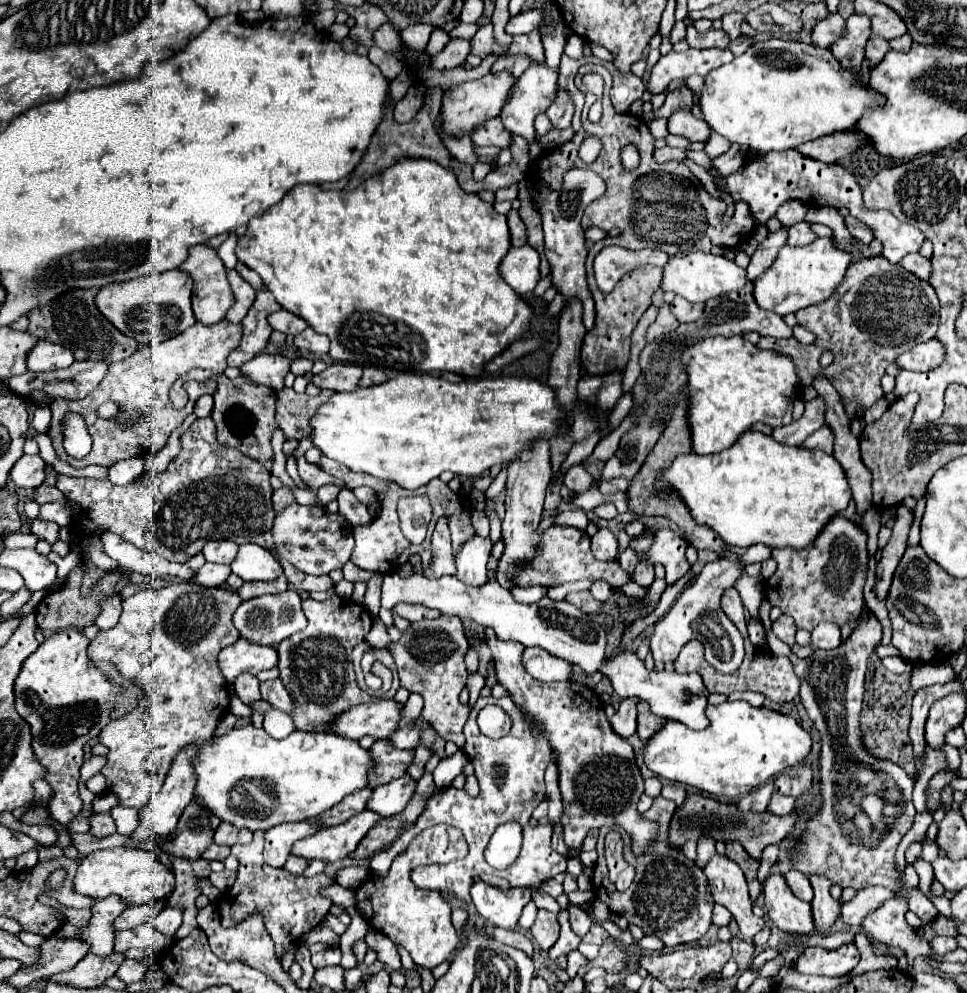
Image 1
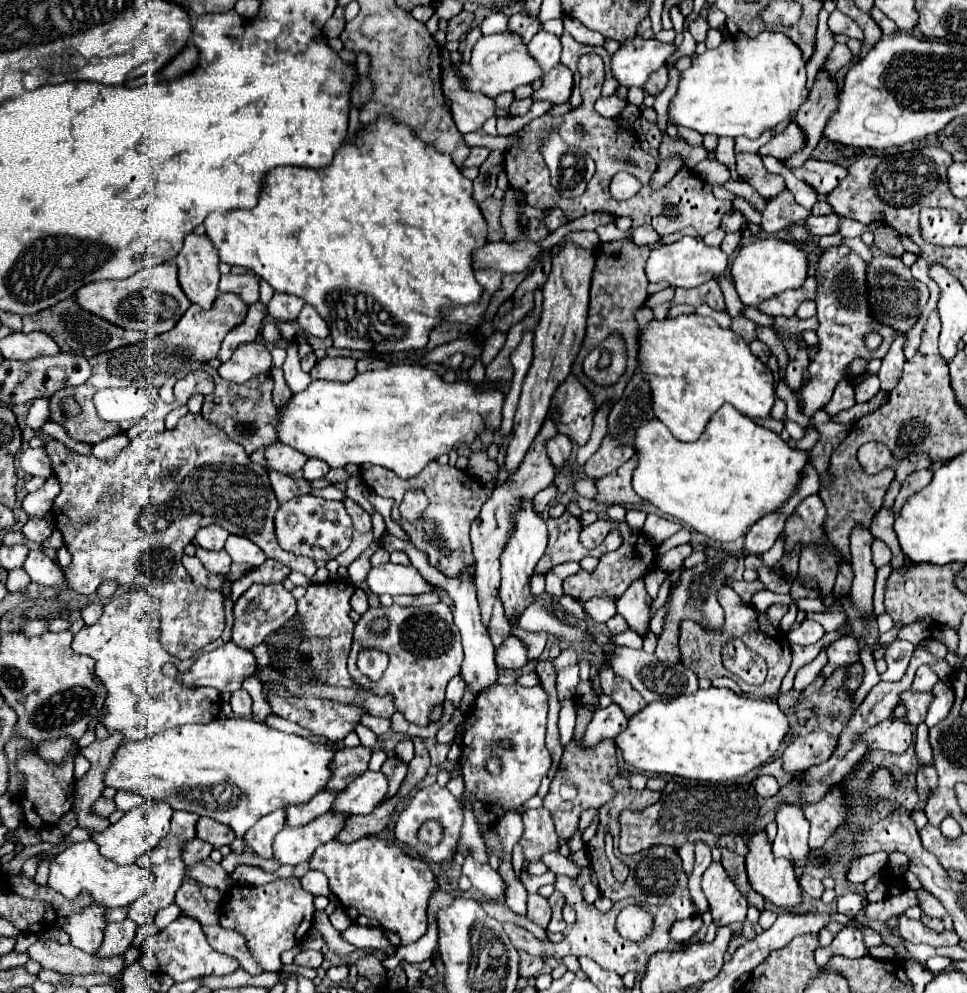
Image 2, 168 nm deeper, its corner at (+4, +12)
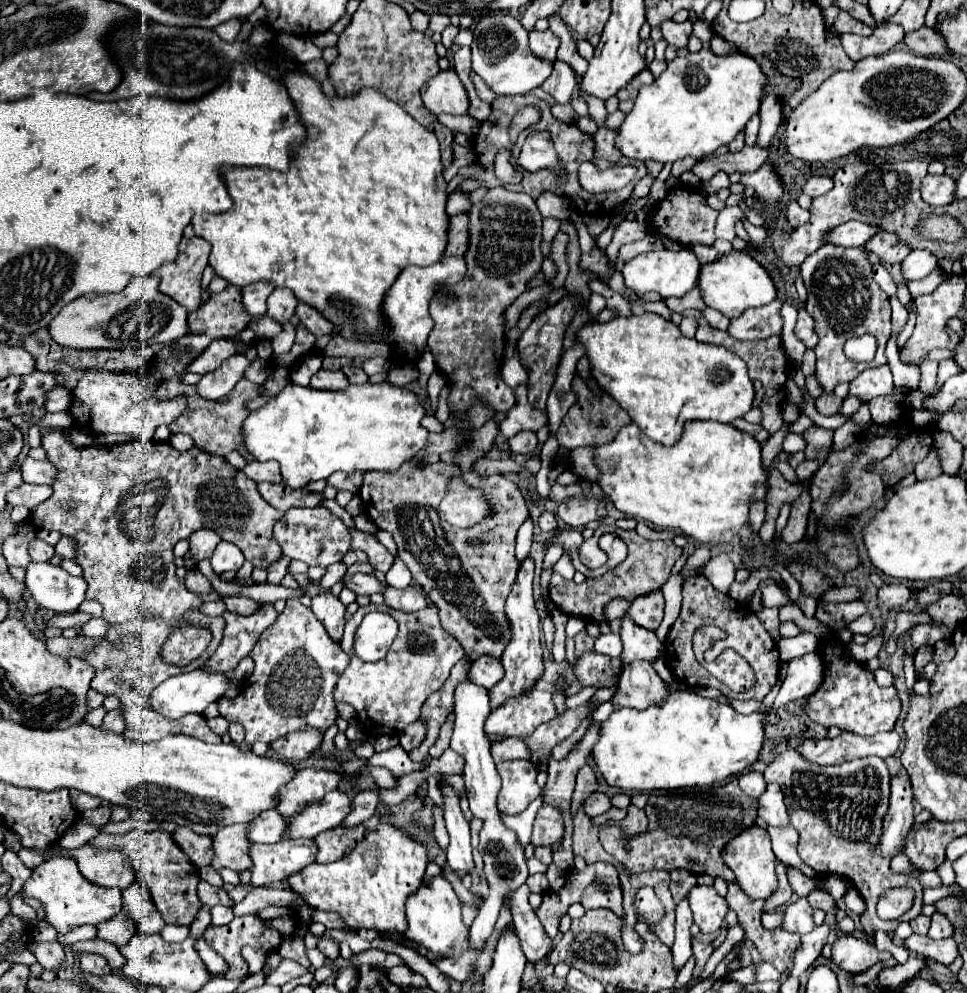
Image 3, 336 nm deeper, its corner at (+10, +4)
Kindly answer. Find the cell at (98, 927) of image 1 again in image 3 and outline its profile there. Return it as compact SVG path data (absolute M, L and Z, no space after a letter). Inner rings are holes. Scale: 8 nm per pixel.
M82 954L80 956L80 966L86 974L94 974L94 976L106 976L112 970L108 968L106 958L98 956L98 954Z

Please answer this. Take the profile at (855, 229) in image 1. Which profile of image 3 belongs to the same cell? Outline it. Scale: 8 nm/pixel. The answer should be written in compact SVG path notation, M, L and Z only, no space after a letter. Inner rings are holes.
M792 200L792 202L788 202L788 206L786 206L786 210L784 210L784 220L786 220L792 228L802 226L802 224L808 220L808 210L800 208L798 202Z

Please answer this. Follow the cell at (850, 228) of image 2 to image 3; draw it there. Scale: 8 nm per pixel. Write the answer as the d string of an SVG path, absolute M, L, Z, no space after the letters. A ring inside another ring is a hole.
M880 232L872 242L866 242L866 248L874 254L878 254L886 264L900 264L902 258L912 252L912 246L900 238L896 238L890 232Z

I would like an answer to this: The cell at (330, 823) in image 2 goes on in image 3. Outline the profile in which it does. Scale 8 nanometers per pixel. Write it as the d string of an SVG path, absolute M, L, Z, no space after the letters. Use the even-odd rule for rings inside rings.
M308 838L280 840L276 844L252 844L248 850L252 858L252 886L266 886L282 882L288 874L302 870L316 858L316 844Z

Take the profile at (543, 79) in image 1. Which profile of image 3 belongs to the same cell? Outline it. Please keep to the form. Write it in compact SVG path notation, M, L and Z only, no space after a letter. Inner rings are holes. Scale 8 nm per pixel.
M532 30L530 32L530 50L536 56L548 58L552 62L552 60L556 60L558 46L560 46L560 40L558 40L558 36L552 34L552 30L544 30L544 32Z

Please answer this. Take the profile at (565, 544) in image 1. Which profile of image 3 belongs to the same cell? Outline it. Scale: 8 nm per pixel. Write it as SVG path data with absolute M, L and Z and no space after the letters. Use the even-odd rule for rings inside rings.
M566 528L562 530L558 536L554 536L550 542L554 544L560 544L564 550L568 550L568 546L580 546L584 542L580 530L572 530L572 528Z

